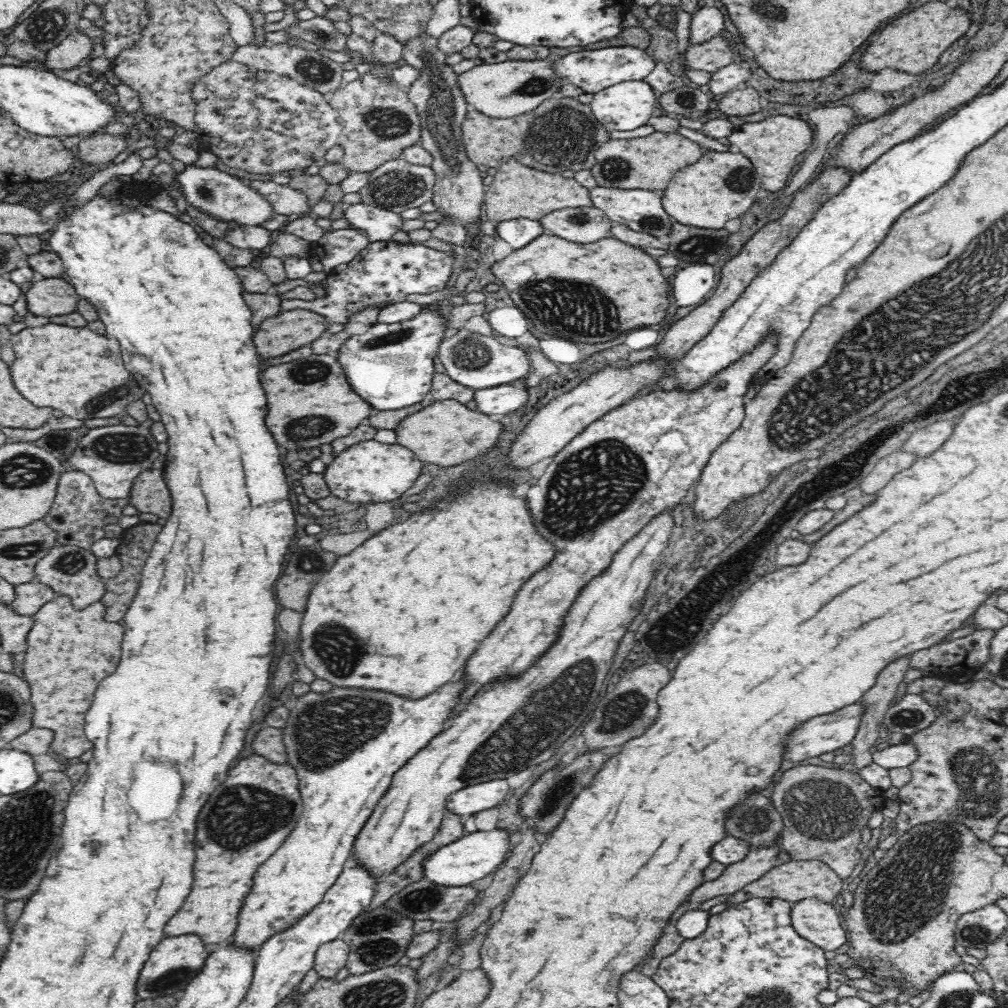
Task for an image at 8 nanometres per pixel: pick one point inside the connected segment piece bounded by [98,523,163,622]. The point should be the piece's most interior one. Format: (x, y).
(136, 543)

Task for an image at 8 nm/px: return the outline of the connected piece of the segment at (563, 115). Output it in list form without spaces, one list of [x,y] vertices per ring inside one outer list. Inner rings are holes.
[[[558,95],[510,120],[490,118],[470,109],[461,129],[465,152],[476,165],[497,169],[504,159],[514,158],[527,167],[559,175],[562,172],[591,170],[596,163],[598,148],[611,139],[589,105]]]

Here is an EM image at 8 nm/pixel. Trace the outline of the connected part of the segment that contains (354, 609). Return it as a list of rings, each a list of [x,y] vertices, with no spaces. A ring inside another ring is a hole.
[[[486,480],[472,482],[466,488],[460,488],[456,498],[444,496],[442,502],[446,508],[431,508],[424,511],[411,512],[407,520],[396,523],[368,537],[358,548],[349,554],[339,556],[337,562],[324,572],[318,584],[311,590],[307,607],[300,626],[299,645],[303,664],[318,678],[328,680],[333,686],[351,686],[352,688],[368,688],[368,690],[388,690],[406,698],[422,698],[432,690],[438,690],[442,684],[455,680],[468,662],[468,658],[478,650],[480,642],[496,628],[496,624],[510,612],[510,606],[522,588],[522,584],[540,568],[544,568],[554,558],[554,546],[548,544],[534,528],[530,510],[526,508],[526,498],[512,496],[514,482],[504,480]]]

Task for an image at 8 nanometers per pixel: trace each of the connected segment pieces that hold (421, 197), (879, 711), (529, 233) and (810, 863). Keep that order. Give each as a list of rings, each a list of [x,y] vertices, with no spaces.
[[[403,158],[386,162],[386,164],[368,173],[368,182],[359,190],[361,202],[373,207],[392,211],[394,213],[418,208],[432,200],[435,184],[435,172],[433,168],[422,165],[414,165]]]
[[[912,655],[902,656],[900,660],[886,666],[880,672],[880,676],[876,676],[874,686],[868,688],[868,691],[864,692],[862,698],[858,700],[858,703],[864,705],[864,712],[862,712],[858,732],[849,747],[856,770],[862,769],[873,760],[870,746],[874,746],[880,736],[878,733],[880,722],[888,710],[889,702],[895,698],[898,685],[902,682],[906,670],[910,667],[909,660]]]
[[[529,218],[505,220],[496,225],[497,236],[508,242],[514,250],[529,245],[534,238],[545,233],[545,228],[540,221]]]
[[[791,860],[788,863],[771,868],[765,875],[746,885],[741,891],[735,892],[729,898],[729,902],[736,905],[753,898],[778,897],[789,903],[804,900],[804,898],[817,898],[826,904],[834,902],[834,898],[840,895],[842,890],[842,878],[840,878],[830,866],[821,860]]]

